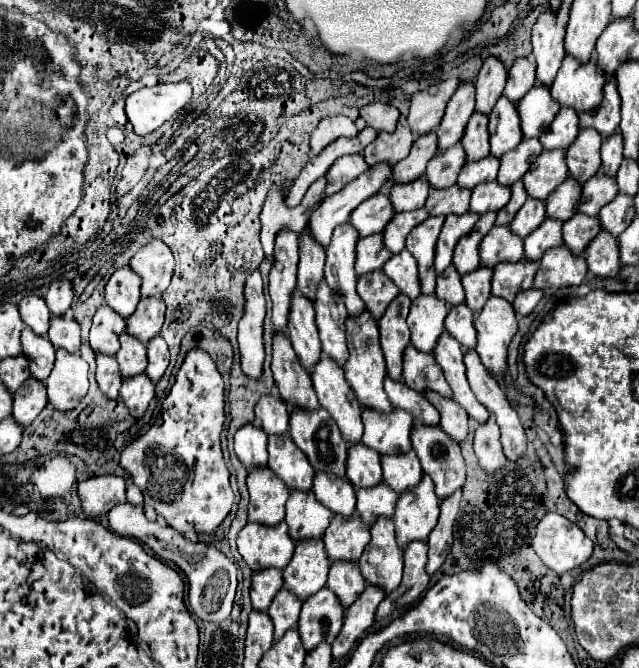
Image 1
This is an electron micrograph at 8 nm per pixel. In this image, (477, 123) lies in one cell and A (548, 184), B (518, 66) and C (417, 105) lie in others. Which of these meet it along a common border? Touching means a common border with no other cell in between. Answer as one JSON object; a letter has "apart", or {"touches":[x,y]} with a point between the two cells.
{"A":"apart","B":"apart","C":"apart"}

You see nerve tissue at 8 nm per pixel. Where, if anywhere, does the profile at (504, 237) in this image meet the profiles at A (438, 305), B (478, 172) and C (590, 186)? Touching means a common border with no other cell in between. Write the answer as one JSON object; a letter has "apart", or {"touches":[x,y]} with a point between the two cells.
{"A":"apart","B":"apart","C":"apart"}

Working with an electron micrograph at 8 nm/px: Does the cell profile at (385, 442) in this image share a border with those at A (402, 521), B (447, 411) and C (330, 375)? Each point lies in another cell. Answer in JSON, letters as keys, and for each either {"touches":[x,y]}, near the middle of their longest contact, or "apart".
{"A":"apart","B":"apart","C":{"touches":[362,423]}}

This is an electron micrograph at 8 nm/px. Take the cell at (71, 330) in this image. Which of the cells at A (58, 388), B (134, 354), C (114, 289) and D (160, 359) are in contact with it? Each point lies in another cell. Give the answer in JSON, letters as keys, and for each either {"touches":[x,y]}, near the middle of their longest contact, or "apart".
{"A":{"touches":[66,350]},"B":"apart","C":"apart","D":"apart"}

